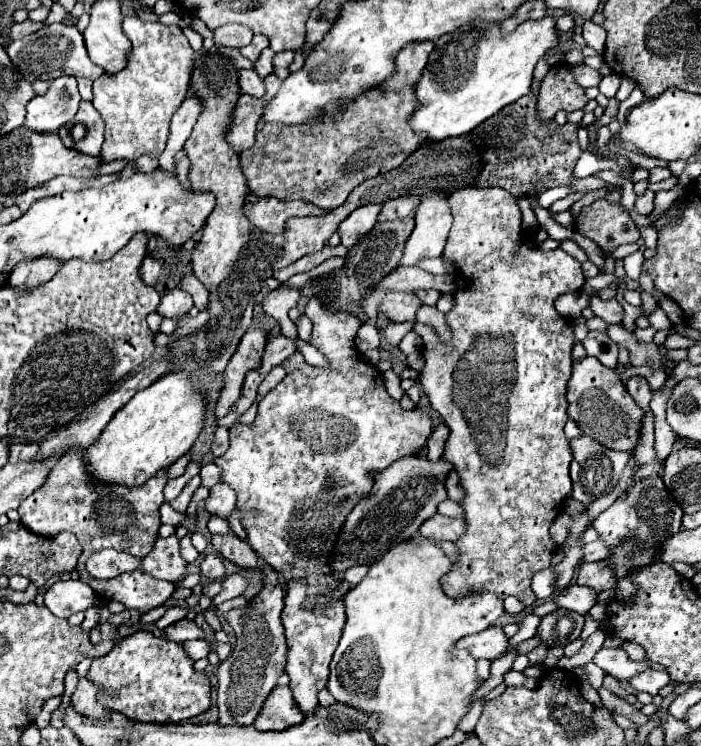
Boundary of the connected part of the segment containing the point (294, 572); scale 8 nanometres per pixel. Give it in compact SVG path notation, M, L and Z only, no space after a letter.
M317 297L309 299L305 311L313 321L313 335L309 343L325 355L327 367L307 365L299 351L285 359L281 363L281 367L287 371L285 379L259 403L257 417L251 425L233 425L229 429L229 449L221 457L215 457L213 463L221 467L221 481L237 493L237 507L243 511L241 521L247 531L249 545L259 557L263 557L277 573L285 577L287 595L281 615L287 639L285 671L291 679L289 685L295 701L299 703L301 711L309 715L319 705L317 693L327 683L329 663L345 625L343 597L333 597L333 591L339 589L343 581L333 575L329 565L329 547L335 547L335 537L343 527L343 517L347 517L347 513L351 513L351 509L367 493L371 493L375 473L381 473L393 461L405 455L419 453L433 433L433 423L425 411L405 411L401 409L399 401L389 397L383 385L383 373L355 347L357 331L363 325L359 317L353 313L331 311Z

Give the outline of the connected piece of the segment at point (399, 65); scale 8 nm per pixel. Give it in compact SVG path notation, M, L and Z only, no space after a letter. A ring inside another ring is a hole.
M415 41L405 45L395 57L395 73L381 87L387 91L403 89L405 85L417 85L421 79L421 71L427 65L427 57L431 53L431 41Z

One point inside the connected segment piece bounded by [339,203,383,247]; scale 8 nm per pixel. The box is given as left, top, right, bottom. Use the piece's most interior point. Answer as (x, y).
(361, 221)

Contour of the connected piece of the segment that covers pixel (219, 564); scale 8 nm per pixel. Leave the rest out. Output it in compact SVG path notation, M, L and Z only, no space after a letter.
M207 555L201 563L201 575L211 581L221 581L225 577L223 559L219 555Z

